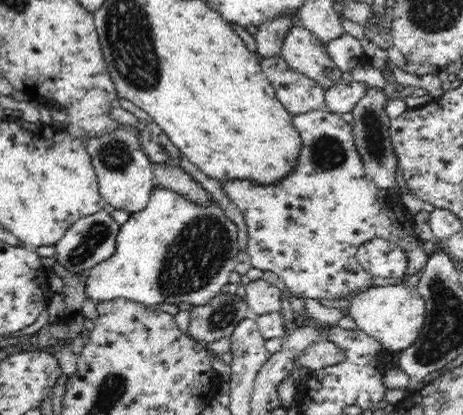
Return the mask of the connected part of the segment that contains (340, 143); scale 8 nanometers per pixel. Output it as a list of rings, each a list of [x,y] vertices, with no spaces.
[[[318,110],[293,114],[291,118],[294,128],[300,134],[301,145],[296,165],[287,177],[273,185],[242,179],[220,182],[226,197],[244,216],[248,230],[247,253],[252,267],[276,273],[287,289],[298,298],[319,300],[346,297],[350,293],[359,294],[370,288],[373,277],[360,267],[356,254],[360,245],[372,239],[392,240],[402,250],[406,250],[410,265],[404,279],[427,265],[429,257],[413,232],[413,218],[404,213],[400,205],[394,205],[387,191],[368,180],[351,124],[341,114]]]

